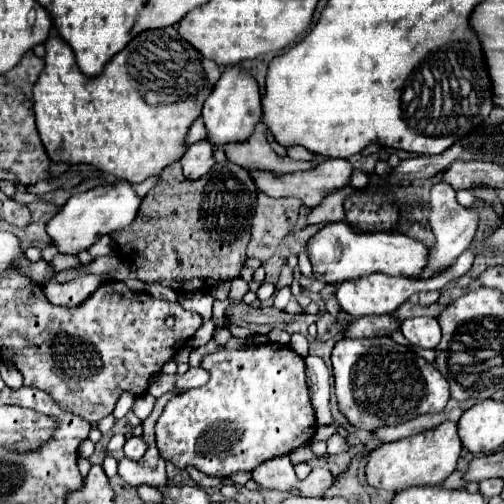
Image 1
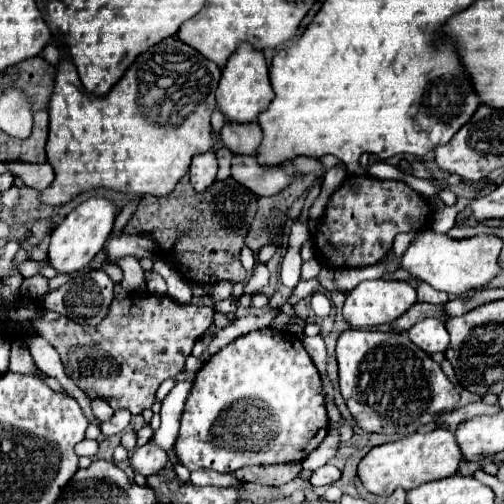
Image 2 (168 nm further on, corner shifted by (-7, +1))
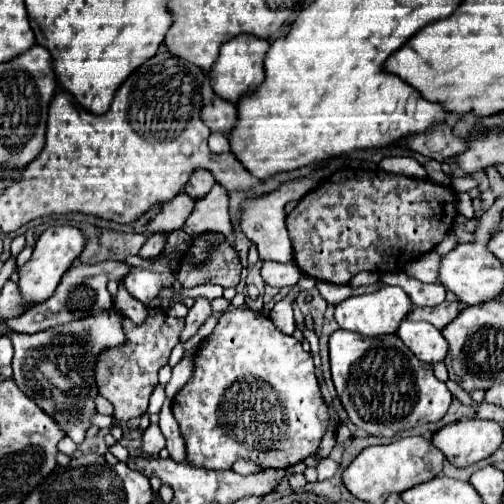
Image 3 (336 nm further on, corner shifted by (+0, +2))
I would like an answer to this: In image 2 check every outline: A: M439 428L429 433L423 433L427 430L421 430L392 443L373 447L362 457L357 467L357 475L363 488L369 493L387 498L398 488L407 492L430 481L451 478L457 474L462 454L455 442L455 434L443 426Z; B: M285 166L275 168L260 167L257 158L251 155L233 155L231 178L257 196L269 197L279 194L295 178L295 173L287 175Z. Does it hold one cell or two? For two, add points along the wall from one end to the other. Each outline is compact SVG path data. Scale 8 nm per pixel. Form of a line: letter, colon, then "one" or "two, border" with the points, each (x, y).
A: one
B: one

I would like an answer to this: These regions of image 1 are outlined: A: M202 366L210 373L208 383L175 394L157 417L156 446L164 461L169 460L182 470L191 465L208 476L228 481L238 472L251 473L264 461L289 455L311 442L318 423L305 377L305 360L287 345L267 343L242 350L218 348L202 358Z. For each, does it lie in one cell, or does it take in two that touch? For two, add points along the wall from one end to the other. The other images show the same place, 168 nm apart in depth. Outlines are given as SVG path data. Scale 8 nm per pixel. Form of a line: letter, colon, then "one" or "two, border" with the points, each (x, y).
A: one

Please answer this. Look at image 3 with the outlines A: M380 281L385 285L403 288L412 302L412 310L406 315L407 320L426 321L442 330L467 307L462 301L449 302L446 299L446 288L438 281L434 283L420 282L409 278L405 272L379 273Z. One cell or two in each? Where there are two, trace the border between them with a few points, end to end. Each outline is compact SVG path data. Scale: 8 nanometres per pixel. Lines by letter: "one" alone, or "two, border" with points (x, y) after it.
A: two, border (445, 300), (431, 306), (415, 305), (413, 307)

